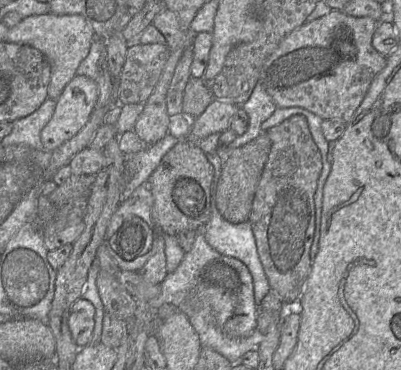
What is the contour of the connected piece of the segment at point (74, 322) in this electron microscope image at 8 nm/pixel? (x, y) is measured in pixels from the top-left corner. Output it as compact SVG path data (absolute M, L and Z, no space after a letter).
M79 298L72 305L68 326L74 343L82 348L89 344L95 325L95 308L93 304Z

